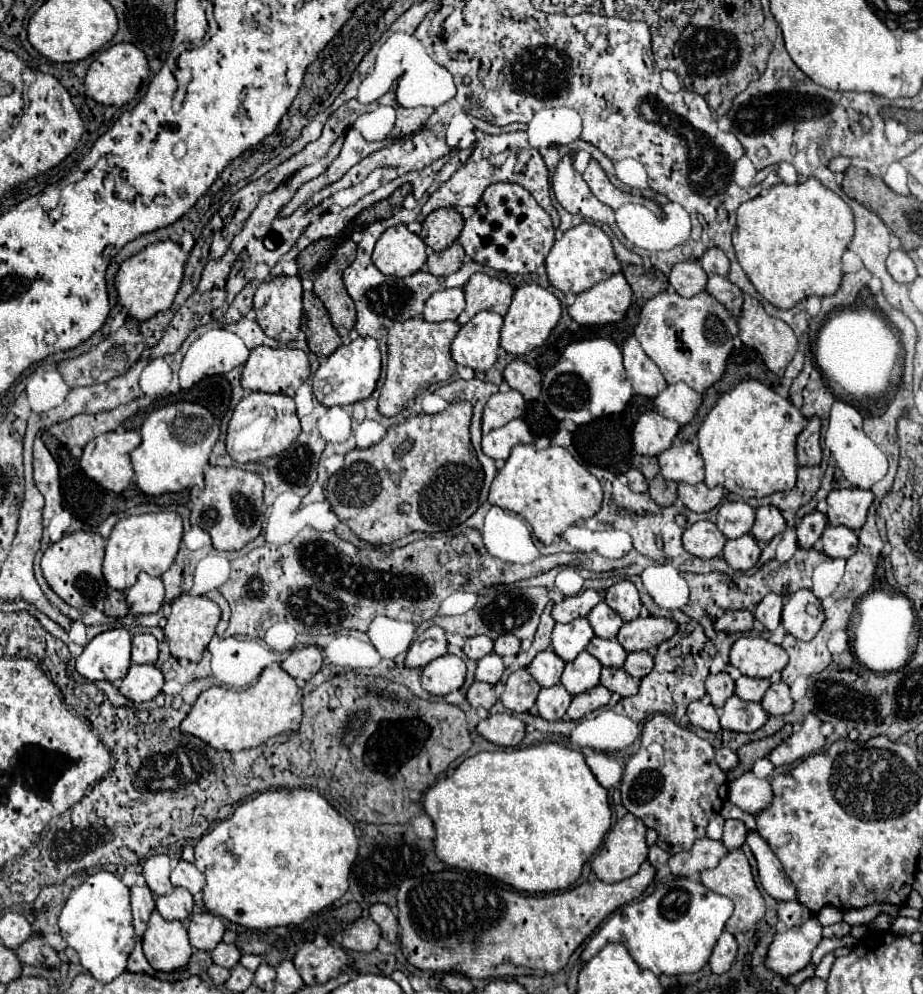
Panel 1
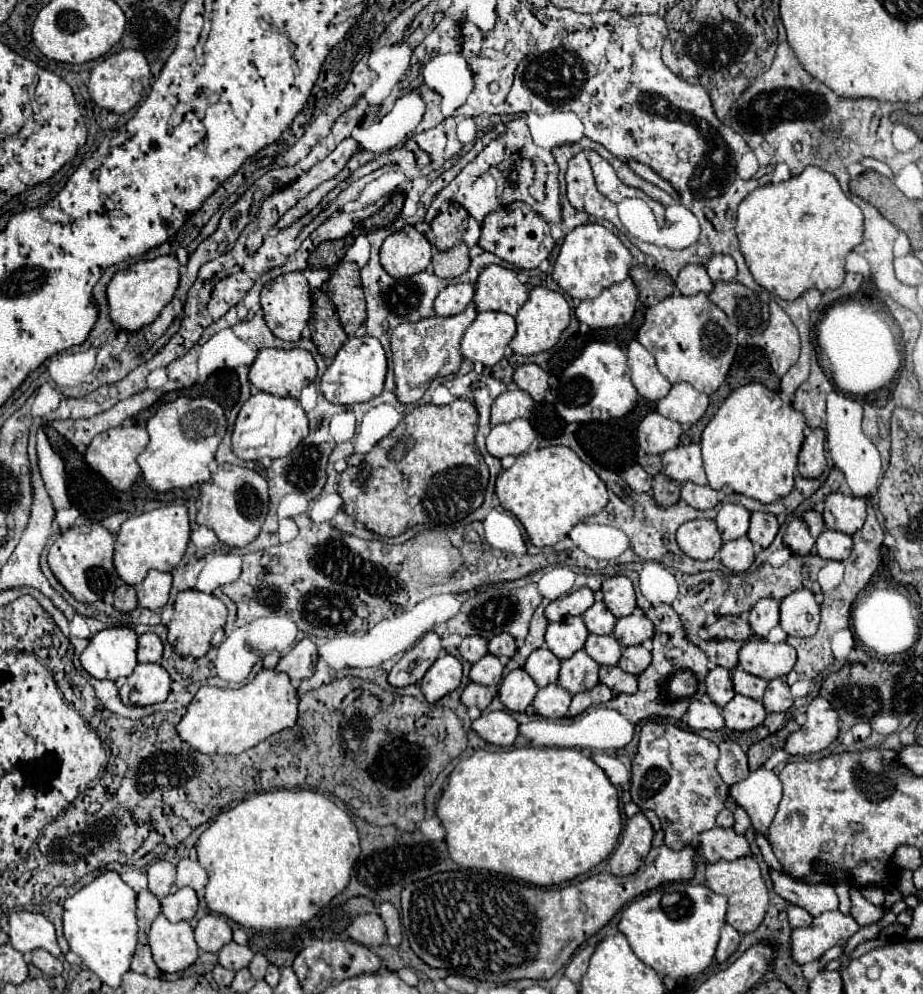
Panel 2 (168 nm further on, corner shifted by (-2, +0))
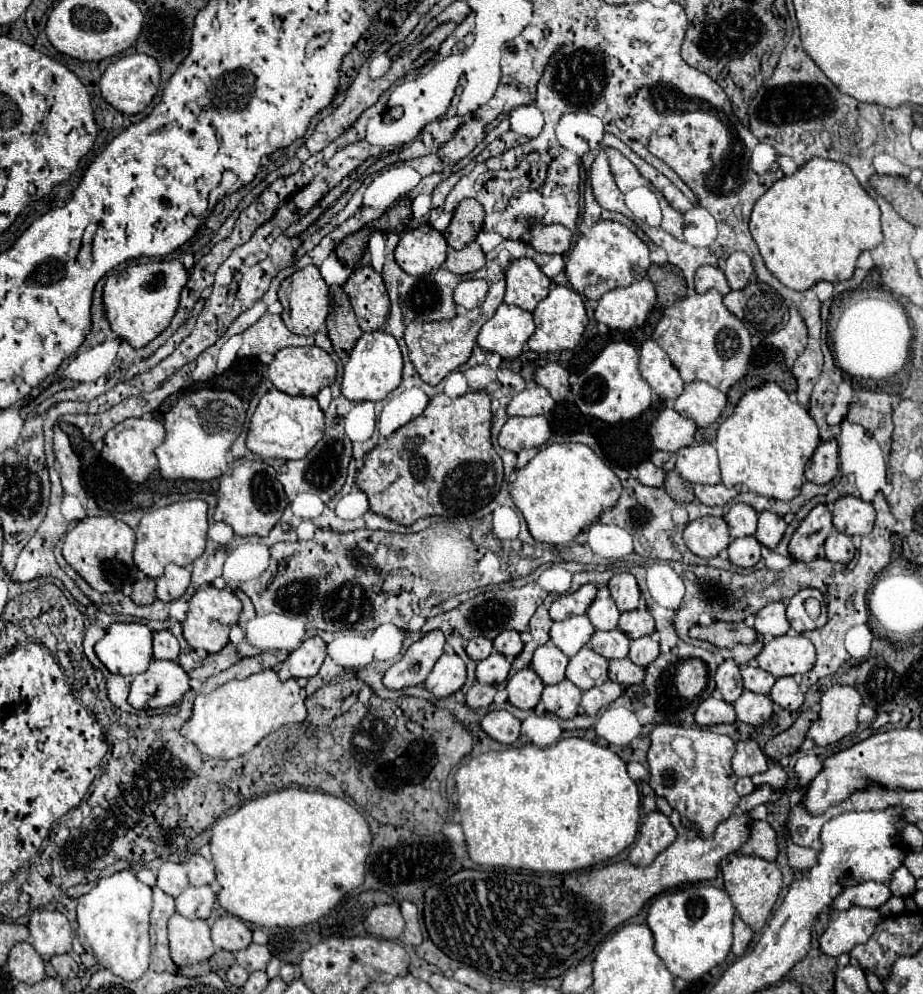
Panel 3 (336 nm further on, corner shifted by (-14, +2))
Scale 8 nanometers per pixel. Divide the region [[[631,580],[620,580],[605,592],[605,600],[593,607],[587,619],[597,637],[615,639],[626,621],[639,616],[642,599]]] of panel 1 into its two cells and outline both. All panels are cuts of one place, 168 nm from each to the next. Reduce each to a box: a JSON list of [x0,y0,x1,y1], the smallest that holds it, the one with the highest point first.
[[604,579,643,622],[587,600,624,639]]

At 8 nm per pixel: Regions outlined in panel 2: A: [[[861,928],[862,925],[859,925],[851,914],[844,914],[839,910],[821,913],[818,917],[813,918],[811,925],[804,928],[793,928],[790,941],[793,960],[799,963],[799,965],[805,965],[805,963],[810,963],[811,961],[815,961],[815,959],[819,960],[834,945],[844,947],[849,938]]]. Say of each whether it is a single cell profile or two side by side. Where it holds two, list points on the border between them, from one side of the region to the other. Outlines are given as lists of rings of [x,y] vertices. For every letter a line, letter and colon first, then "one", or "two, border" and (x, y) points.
A: one

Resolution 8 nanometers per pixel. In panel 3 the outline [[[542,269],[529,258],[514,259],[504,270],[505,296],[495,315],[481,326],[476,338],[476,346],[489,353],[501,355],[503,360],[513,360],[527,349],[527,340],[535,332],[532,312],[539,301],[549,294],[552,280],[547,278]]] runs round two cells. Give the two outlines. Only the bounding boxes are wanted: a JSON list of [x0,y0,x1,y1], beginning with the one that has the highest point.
[[503,258,552,312],[476,302,535,360]]

